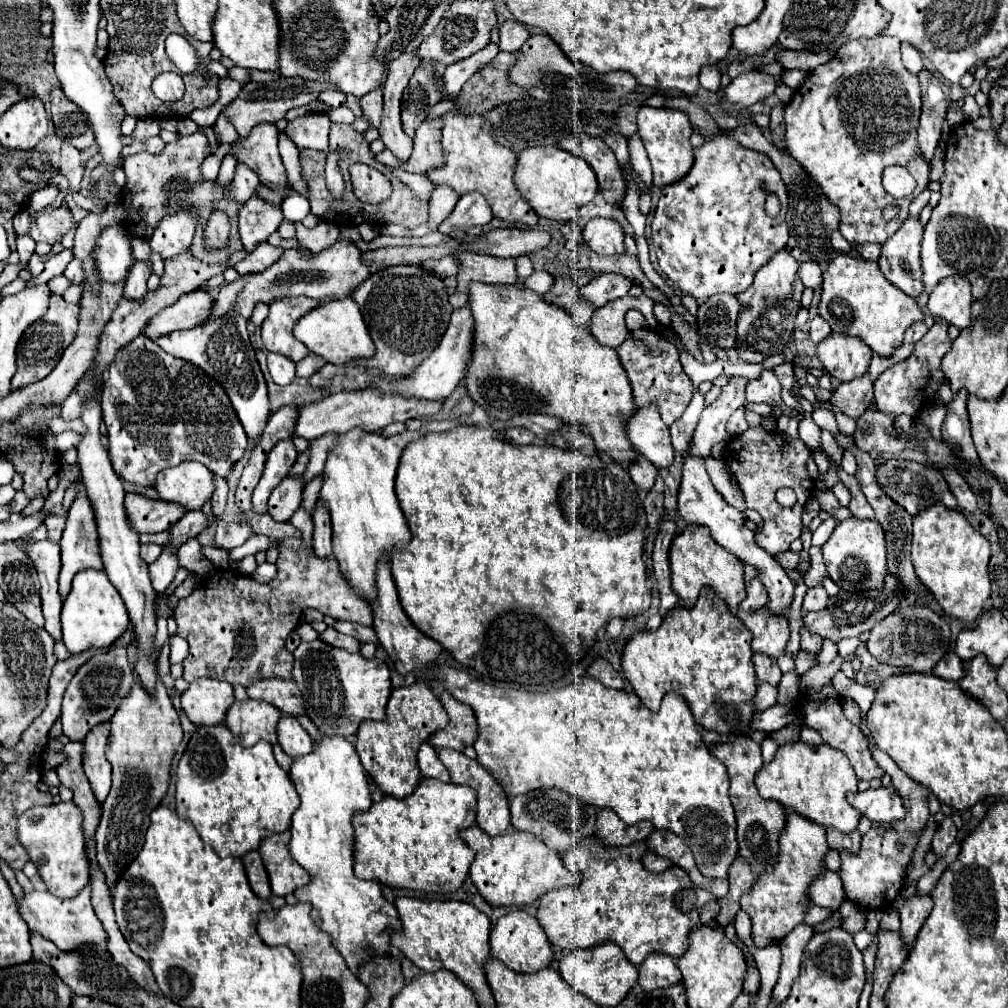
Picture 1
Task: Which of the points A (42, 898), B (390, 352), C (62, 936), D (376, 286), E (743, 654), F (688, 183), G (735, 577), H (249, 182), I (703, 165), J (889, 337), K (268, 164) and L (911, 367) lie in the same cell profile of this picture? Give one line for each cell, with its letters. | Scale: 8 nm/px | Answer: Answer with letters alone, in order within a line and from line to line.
A C
B D
E
F I
G
H
J
K
L

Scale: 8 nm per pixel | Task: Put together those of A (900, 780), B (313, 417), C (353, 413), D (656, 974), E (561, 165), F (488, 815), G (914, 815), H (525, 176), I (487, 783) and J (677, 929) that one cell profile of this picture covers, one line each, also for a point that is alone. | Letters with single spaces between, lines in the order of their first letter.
A G
B C
D
E H
F I
J

